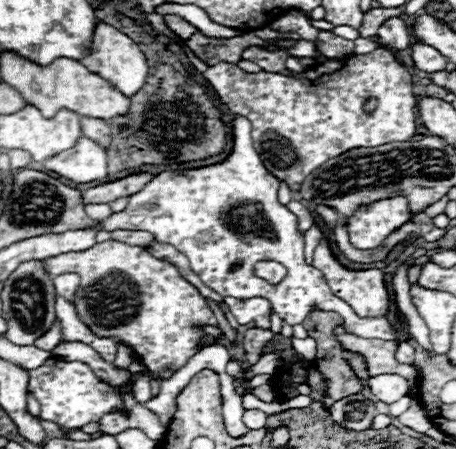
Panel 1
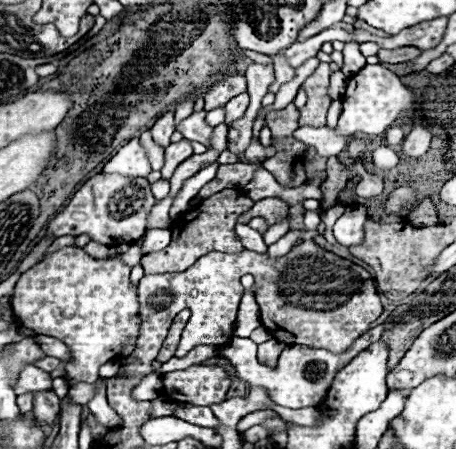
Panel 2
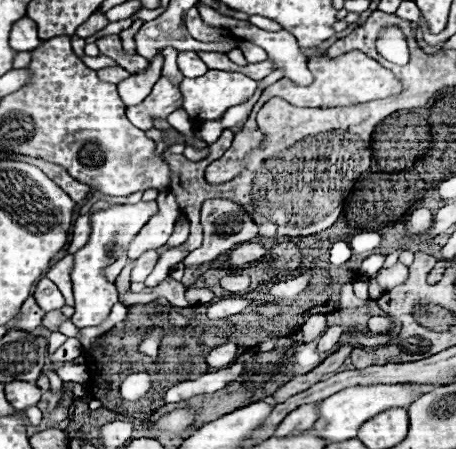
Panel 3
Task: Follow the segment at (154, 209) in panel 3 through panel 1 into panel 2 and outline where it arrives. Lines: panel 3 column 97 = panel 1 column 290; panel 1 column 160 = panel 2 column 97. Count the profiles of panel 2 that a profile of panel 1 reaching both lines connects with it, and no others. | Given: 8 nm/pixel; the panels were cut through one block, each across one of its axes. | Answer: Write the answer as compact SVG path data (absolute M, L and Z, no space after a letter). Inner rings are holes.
M98 172L72 196L66 208L50 220L46 234L50 234L52 238L88 234L90 240L98 244L106 244L106 246L134 242L144 236L148 226L148 216L154 204L156 204L156 198L146 178Z

